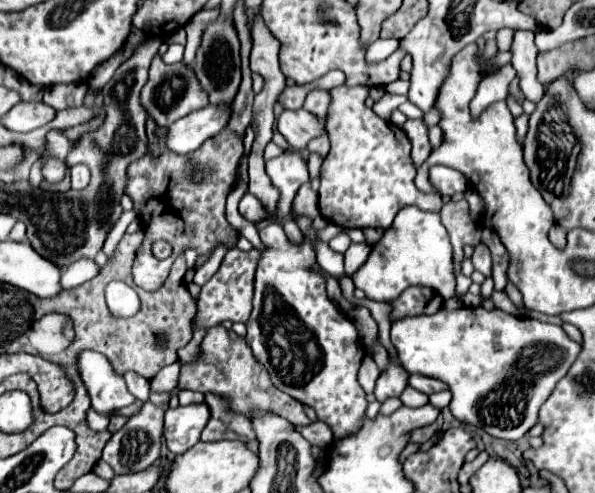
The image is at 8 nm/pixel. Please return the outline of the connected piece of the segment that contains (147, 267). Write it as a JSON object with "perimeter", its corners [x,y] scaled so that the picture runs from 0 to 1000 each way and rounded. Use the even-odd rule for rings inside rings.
{"perimeter":[[[266,262],[262,274],[269,282],[272,314],[266,323],[255,323],[249,310],[235,318],[235,327],[222,331],[215,339],[215,375],[212,375],[212,391],[225,404],[225,424],[235,432],[239,452],[245,456],[242,465],[245,481],[235,501],[235,513],[229,517],[225,546],[222,546],[225,574],[252,592],[274,578],[299,513],[313,509],[316,501],[329,501],[333,517],[353,517],[370,493],[383,497],[383,505],[397,501],[400,473],[383,456],[376,436],[376,416],[380,416],[380,396],[397,359],[400,323],[407,318],[410,306],[403,278],[390,278],[390,270],[373,266],[363,278],[350,282],[329,310],[316,310],[303,318],[276,302],[276,262]],[[323,343],[333,343],[343,359],[356,359],[356,367],[339,367],[336,375],[323,375],[319,367]],[[266,485],[276,485],[289,497],[289,515],[276,527],[267,527],[255,517],[255,493]]]}

